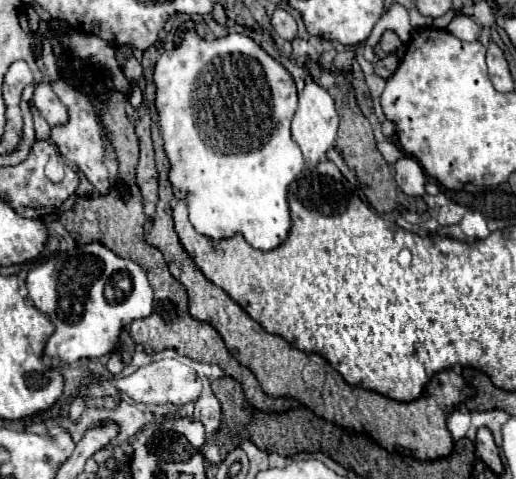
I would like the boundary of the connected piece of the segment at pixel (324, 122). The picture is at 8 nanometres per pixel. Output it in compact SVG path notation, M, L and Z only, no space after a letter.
M307 79L305 89L299 95L299 109L293 117L293 125L291 125L291 135L293 141L301 147L301 153L305 157L305 163L309 165L317 165L329 147L335 147L335 137L337 137L337 123L339 123L339 115L333 107L333 99L331 95L319 87L313 79Z

